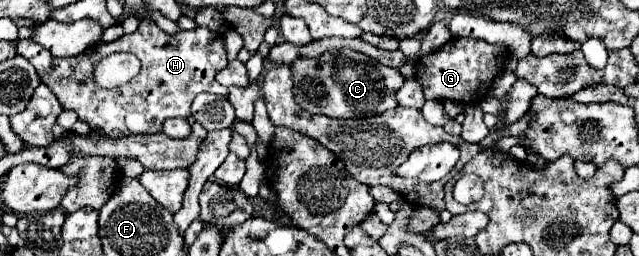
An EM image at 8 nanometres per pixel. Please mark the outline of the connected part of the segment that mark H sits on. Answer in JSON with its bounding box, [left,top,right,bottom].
[17,19,229,139]

